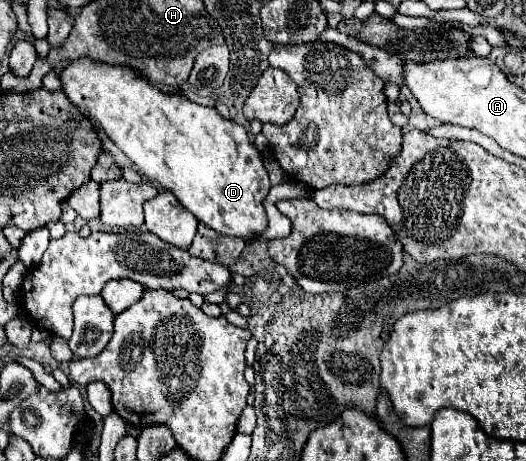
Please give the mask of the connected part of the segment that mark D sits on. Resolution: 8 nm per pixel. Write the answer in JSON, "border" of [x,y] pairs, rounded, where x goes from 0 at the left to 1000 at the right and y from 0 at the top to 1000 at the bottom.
{"border":[[[146,128],[116,158],[120,197],[131,219],[158,245],[165,245],[215,306],[219,315],[279,380],[287,393],[317,406],[340,440],[359,453],[382,484],[409,497],[420,510],[458,514],[481,523],[508,497],[504,427],[515,410],[508,371],[492,328],[473,306],[466,275],[420,254],[409,236],[375,228],[340,206],[317,206],[291,184],[268,176],[245,145],[196,141],[173,128]]]}

